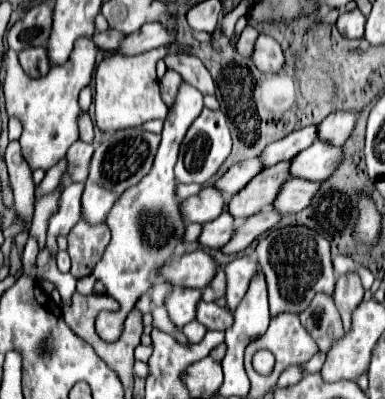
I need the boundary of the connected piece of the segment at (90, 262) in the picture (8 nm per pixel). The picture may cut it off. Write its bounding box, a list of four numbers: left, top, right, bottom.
[68,220,110,278]

